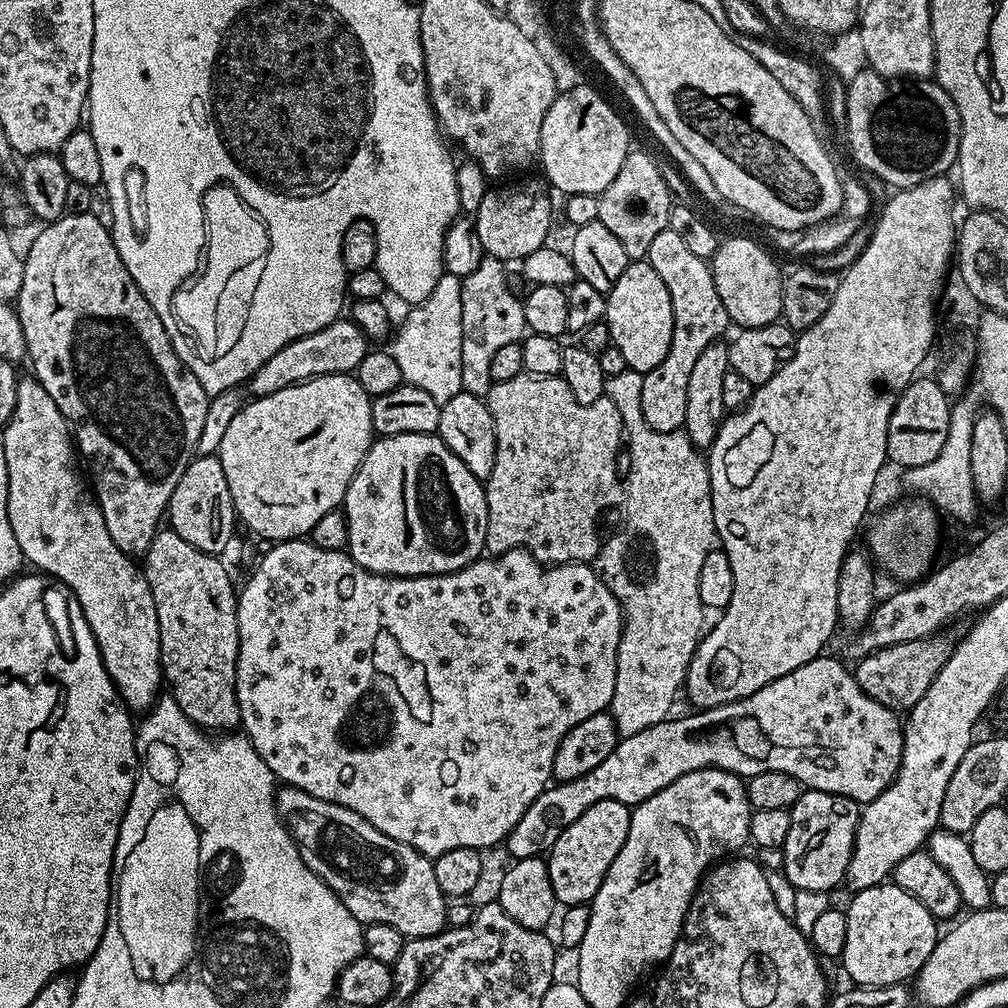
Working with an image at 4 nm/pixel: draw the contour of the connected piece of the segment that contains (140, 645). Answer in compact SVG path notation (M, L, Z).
M20 376L18 404L14 406L10 422L2 430L2 436L8 475L6 514L10 514L10 530L14 530L14 538L18 538L18 546L25 561L29 565L33 564L36 567L33 569L47 574L53 581L61 580L65 584L63 587L76 595L82 606L82 614L98 642L102 662L124 704L133 713L147 713L162 692L160 631L158 614L154 610L154 598L137 561L118 550L118 546L114 546L114 538L110 538L110 530L106 530L106 518L102 518L102 510L96 497L90 491L82 472L80 477L80 472L76 469L78 452L70 435L68 420L62 410L54 406L54 398L46 394L35 376Z

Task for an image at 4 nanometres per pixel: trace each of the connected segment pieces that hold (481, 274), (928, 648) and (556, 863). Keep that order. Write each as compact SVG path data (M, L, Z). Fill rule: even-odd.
M485 257L473 274L462 278L462 391L487 397L493 381L490 378L490 360L500 347L519 343L525 332L523 301L512 294L503 261Z
M939 632L927 636L926 639L914 639L880 648L855 663L853 676L868 697L881 702L892 711L907 712L917 704L923 694L926 694L930 683L952 656L955 645L955 635Z
M603 800L594 802L594 806L590 806L582 818L574 818L574 822L562 830L558 842L554 842L552 851L546 856L550 886L554 886L557 905L591 905L610 866L614 866L614 858L618 858L618 850L622 850L622 842L626 842L630 834L631 817L632 808L629 805Z

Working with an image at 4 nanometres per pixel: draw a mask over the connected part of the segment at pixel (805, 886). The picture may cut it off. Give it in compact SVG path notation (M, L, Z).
M822 790L801 791L798 802L790 810L790 834L786 834L786 842L782 849L782 855L784 855L782 871L796 889L828 894L832 892L831 888L845 883L850 858L854 854L854 838L858 830L861 811L861 805L845 796L830 794Z

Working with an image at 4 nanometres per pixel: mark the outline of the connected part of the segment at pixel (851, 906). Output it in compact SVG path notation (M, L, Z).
M891 882L870 886L866 890L856 892L853 897L853 900L846 904L846 946L842 957L844 972L852 979L851 983L865 988L885 988L891 984L911 981L926 962L926 958L930 958L936 945L936 917L930 914L930 910L926 910L926 906L922 906L922 902L918 902L918 898L906 894L906 890Z

